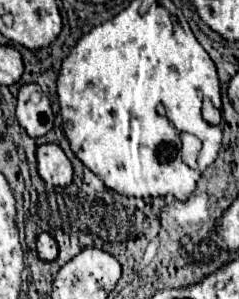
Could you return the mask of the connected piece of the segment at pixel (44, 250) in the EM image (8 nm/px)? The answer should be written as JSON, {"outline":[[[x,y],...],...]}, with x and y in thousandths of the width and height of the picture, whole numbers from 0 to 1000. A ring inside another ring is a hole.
{"outline":[[[172,783],[155,796],[155,849],[163,849],[172,870],[230,870],[238,849],[247,849],[230,796],[205,789],[205,783]]]}

